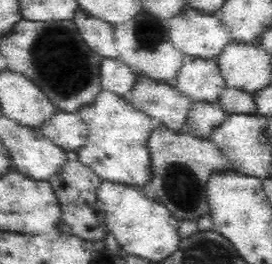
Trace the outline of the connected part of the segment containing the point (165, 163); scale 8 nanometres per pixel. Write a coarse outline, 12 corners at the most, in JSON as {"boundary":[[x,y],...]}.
{"boundary":[[152,130],[143,194],[180,220],[207,215],[206,178],[233,169],[213,141]]}

